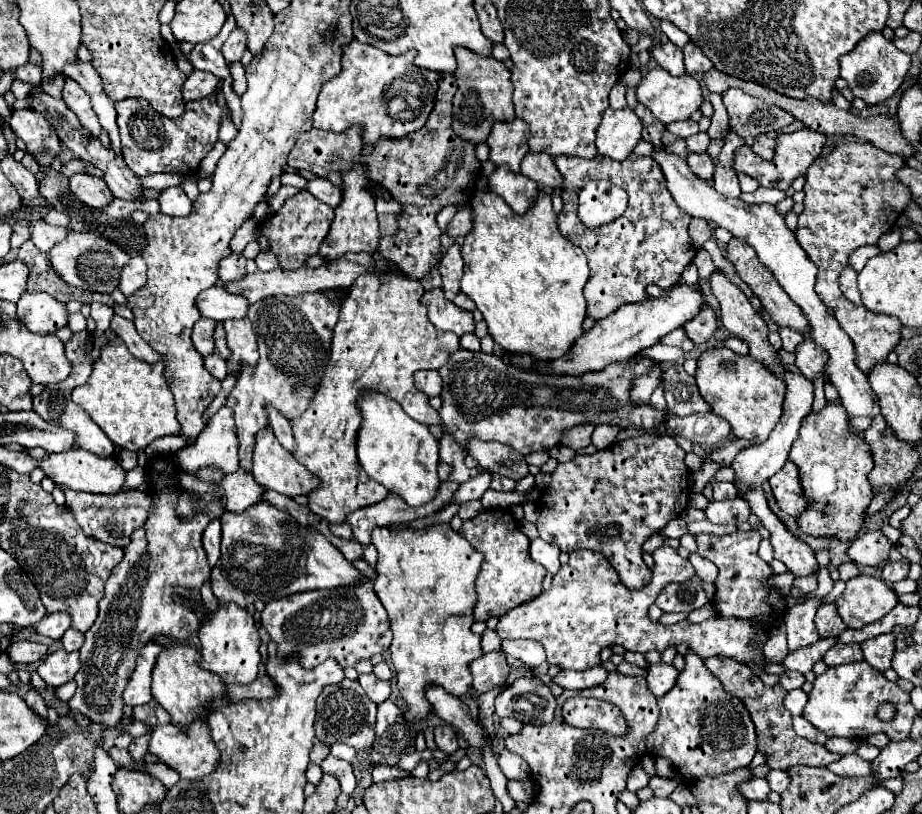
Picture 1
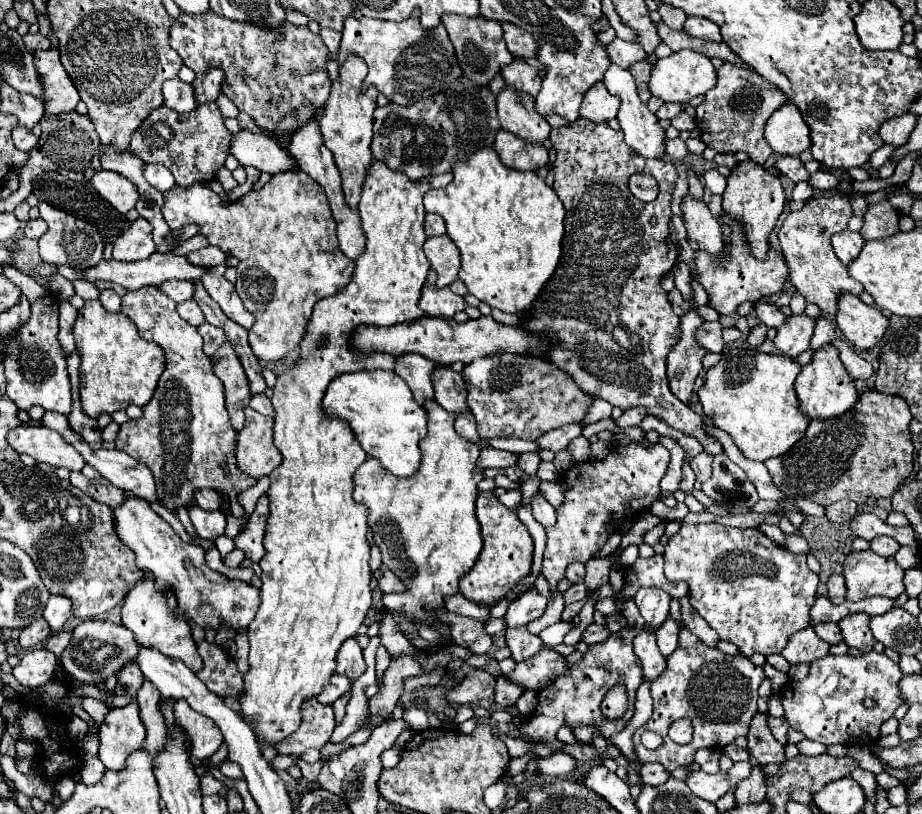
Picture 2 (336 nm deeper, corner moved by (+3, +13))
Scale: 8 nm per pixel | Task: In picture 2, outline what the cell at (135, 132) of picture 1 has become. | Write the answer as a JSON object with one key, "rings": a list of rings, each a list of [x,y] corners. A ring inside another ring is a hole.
{"rings":[[[216,102],[198,106],[188,114],[178,114],[166,106],[160,106],[134,132],[130,150],[146,164],[164,164],[176,178],[178,186],[192,186],[196,182],[208,182],[216,178],[218,170],[226,162],[230,138],[232,134],[226,130]]]}

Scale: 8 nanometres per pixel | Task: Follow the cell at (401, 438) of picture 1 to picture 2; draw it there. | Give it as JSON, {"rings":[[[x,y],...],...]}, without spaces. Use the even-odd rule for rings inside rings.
{"rings":[[[358,370],[336,376],[322,398],[322,412],[350,424],[354,438],[368,456],[380,458],[382,466],[396,476],[412,476],[422,460],[420,440],[426,436],[426,410],[416,404],[408,384],[390,370]]]}

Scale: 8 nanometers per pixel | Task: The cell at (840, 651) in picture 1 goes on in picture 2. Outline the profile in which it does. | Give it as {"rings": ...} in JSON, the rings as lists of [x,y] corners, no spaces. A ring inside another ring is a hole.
{"rings":[[[828,622],[828,624],[816,624],[816,634],[822,638],[822,640],[826,640],[828,644],[838,644],[838,642],[842,642],[842,632],[840,632],[840,628],[838,628],[838,624],[832,624],[832,622]]]}

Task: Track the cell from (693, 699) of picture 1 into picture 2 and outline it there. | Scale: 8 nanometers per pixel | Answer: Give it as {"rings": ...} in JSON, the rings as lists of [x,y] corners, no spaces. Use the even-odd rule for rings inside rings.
{"rings":[[[680,628],[678,648],[668,656],[666,670],[660,678],[650,684],[654,698],[652,718],[636,730],[634,748],[640,756],[640,762],[660,762],[668,772],[674,772],[680,766],[690,766],[698,748],[724,748],[732,744],[738,736],[746,736],[750,720],[756,714],[758,686],[764,680],[760,666],[754,666],[746,656],[728,656],[716,648],[708,648],[700,638],[696,638],[688,628]],[[688,716],[694,726],[694,740],[690,744],[676,744],[668,736],[668,726]],[[646,732],[658,732],[664,738],[662,748],[646,750],[640,742],[640,736]]]}

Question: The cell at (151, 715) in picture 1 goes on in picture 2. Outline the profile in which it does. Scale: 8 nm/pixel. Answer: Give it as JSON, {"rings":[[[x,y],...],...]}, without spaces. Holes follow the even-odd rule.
{"rings":[[[136,662],[132,664],[124,664],[124,668],[120,668],[118,676],[118,684],[116,684],[116,694],[128,694],[132,698],[136,698],[136,692],[142,684],[142,672],[138,668]]]}

